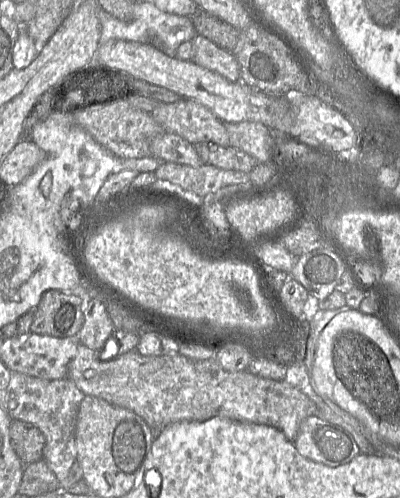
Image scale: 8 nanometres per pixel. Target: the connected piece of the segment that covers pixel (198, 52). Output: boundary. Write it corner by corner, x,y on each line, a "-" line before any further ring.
196,35
193,61
209,70
219,73
232,82
241,82
240,67
235,54
225,50
202,35

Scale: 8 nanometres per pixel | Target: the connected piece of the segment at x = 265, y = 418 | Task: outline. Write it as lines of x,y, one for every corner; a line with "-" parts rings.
83,345
67,368
67,378
72,380
85,396
95,396
108,403
128,409
140,416
158,434
168,425
178,422
204,422
223,417
252,425
274,428
294,444
301,423
310,416
317,416
316,405
299,389
283,381
266,379
248,370
229,372
215,358
192,360
181,354
175,356
144,356
137,349
103,361
99,351

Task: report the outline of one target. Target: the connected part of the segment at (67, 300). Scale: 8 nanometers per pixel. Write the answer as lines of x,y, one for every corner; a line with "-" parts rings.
49,290
34,309
30,332
60,338
77,338
84,324
83,299
59,290

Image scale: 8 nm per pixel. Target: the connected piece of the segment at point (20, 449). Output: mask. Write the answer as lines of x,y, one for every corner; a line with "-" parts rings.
14,419
9,433
11,445
24,465
43,459
46,438
36,426

